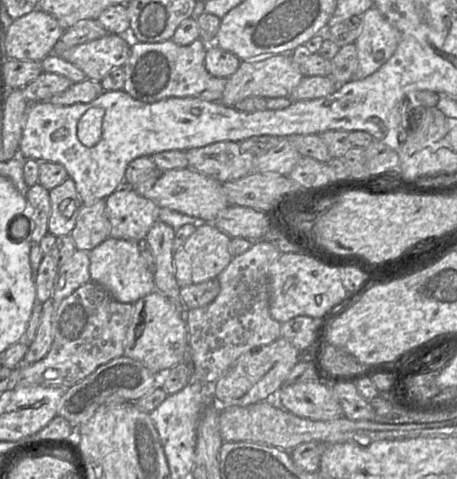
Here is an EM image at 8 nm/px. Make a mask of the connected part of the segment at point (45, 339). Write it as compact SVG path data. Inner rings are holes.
M50 298L42 303L42 313L36 336L23 358L22 364L33 364L41 360L49 352L52 342L52 316L55 305Z

